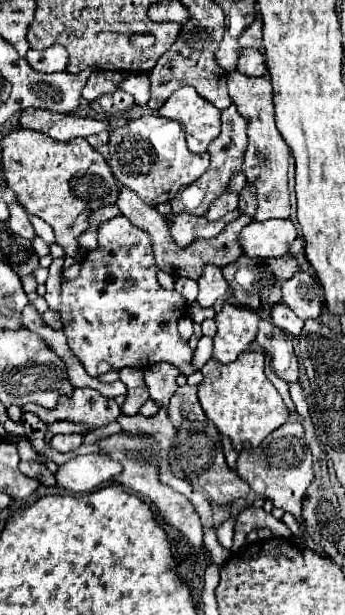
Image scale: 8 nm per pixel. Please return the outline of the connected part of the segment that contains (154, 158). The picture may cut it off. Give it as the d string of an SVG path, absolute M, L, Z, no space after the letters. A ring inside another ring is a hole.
M161 115L131 119L109 135L109 167L121 185L129 185L147 205L155 207L175 197L181 187L191 185L209 167L209 153L191 153L185 145L181 125Z

